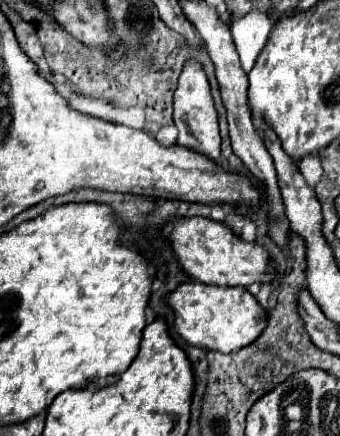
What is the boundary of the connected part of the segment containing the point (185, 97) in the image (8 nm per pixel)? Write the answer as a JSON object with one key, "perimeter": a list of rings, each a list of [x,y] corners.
{"perimeter":[[[187,60],[187,64],[183,66],[183,72],[179,76],[179,86],[177,86],[175,98],[173,98],[173,108],[175,108],[173,120],[175,120],[175,126],[179,128],[177,144],[181,144],[185,148],[193,148],[221,164],[221,160],[219,160],[221,136],[219,136],[219,124],[217,124],[217,110],[213,106],[205,70],[197,60]]]}

